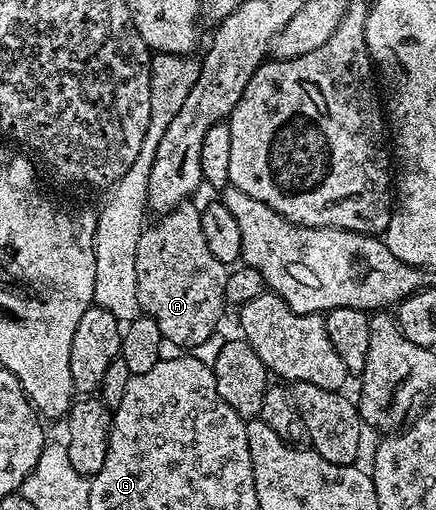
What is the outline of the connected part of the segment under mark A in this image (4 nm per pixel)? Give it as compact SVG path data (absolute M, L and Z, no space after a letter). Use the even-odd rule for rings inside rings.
M186 202L160 217L158 224L151 223L144 229L135 255L135 275L138 283L138 306L144 315L151 317L159 326L161 338L171 339L182 350L194 350L218 331L221 311L227 308L225 291L230 269L215 254L211 254L203 234L201 208Z

